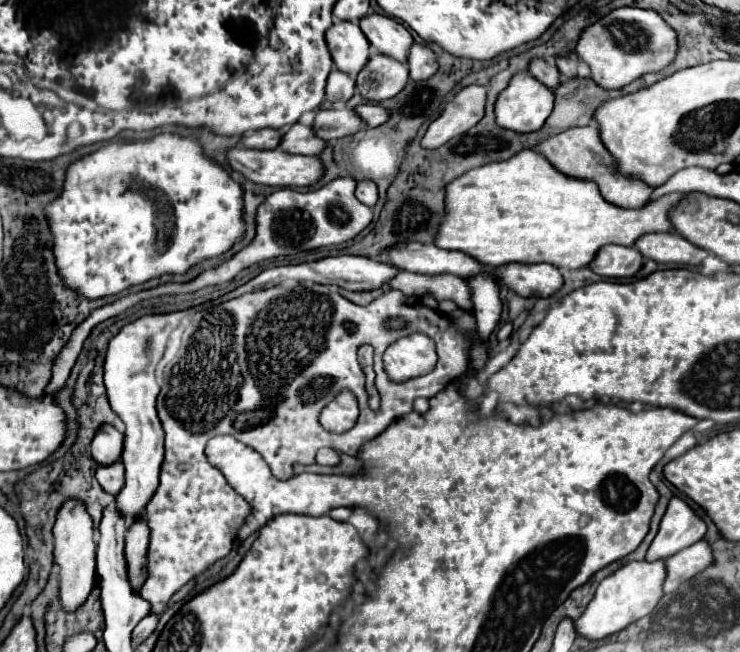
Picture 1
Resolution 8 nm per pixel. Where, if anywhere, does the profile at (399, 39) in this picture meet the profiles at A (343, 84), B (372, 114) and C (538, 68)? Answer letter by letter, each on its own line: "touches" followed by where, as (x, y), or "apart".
A: apart
B: apart
C: apart

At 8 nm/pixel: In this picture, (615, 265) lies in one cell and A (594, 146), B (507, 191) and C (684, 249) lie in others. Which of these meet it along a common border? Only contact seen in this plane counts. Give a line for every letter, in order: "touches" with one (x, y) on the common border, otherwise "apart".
A: apart
B: touches (617, 244)
C: touches (639, 251)

